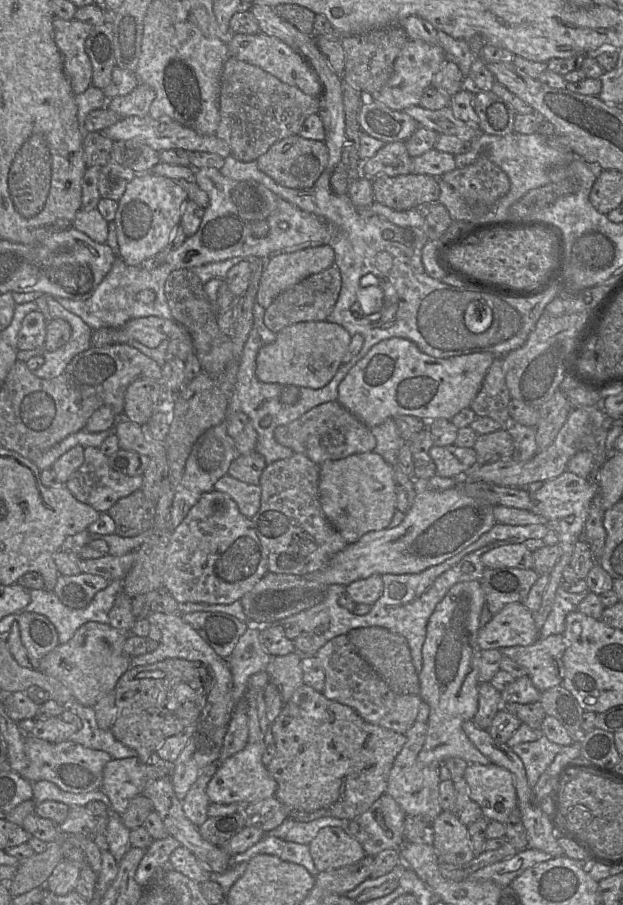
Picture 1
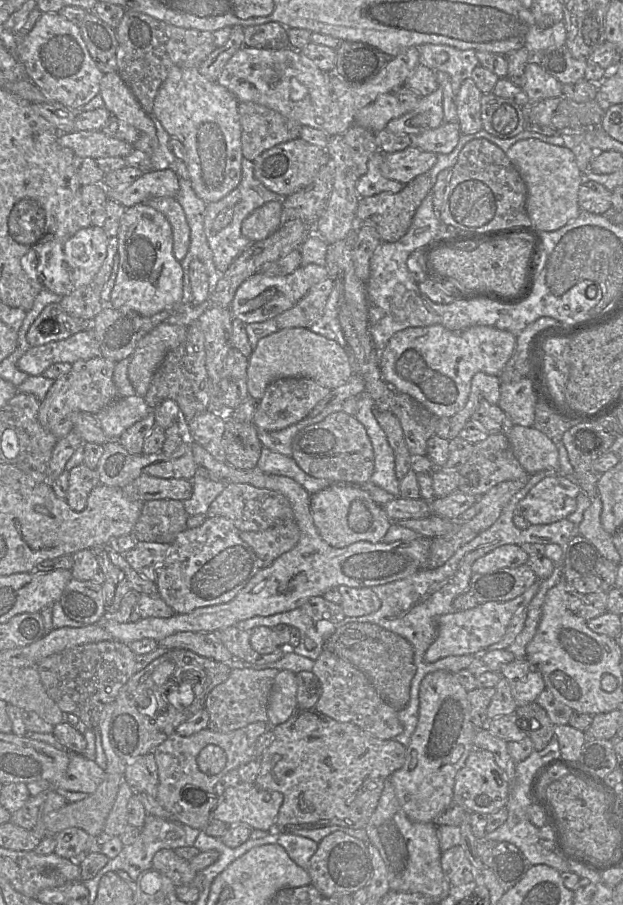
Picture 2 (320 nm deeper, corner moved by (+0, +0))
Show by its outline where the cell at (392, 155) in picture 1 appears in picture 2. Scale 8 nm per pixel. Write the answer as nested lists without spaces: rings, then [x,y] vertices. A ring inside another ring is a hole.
[[[377,151],[368,160],[368,169],[365,175],[359,177],[357,182],[357,193],[360,197],[369,197],[382,192],[400,192],[404,184],[390,180],[381,173],[383,153]]]

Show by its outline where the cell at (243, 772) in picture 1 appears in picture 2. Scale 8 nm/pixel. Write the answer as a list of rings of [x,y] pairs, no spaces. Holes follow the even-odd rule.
[[[240,782],[228,787],[217,799],[212,819],[228,826],[246,824],[251,829],[270,832],[283,802],[283,795],[276,791],[266,791],[255,784]]]

